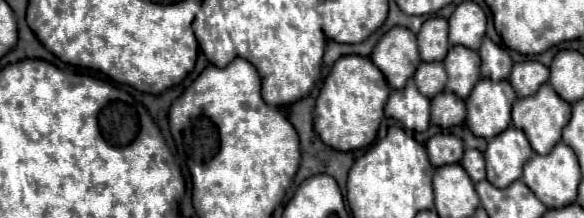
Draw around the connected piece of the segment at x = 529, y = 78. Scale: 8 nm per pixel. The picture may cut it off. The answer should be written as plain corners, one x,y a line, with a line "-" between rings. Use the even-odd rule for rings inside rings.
529,60
529,62
515,64
509,80
517,96
527,98
527,96
533,96
539,90
539,86
547,82
547,76
549,76
549,68
545,68
541,62

